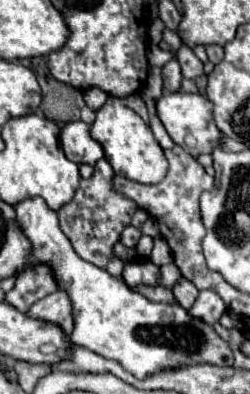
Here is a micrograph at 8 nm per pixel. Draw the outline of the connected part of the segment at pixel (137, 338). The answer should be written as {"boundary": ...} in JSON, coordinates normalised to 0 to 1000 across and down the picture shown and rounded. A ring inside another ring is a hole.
{"boundary":[[[112,503],[80,513],[64,523],[64,543],[96,599],[128,619],[120,655],[88,680],[72,680],[72,695],[120,670],[200,675],[232,731],[256,736],[288,766],[288,873],[336,878],[432,914],[464,914],[544,959],[584,959],[600,949],[624,949],[632,939],[672,939],[680,929],[936,924],[936,904],[912,868],[896,868],[848,827],[824,827],[824,817],[760,807],[760,797],[744,797],[720,772],[664,777],[600,766],[424,685],[328,660],[280,624],[264,594],[240,584],[224,538],[200,533],[168,503]]]}

